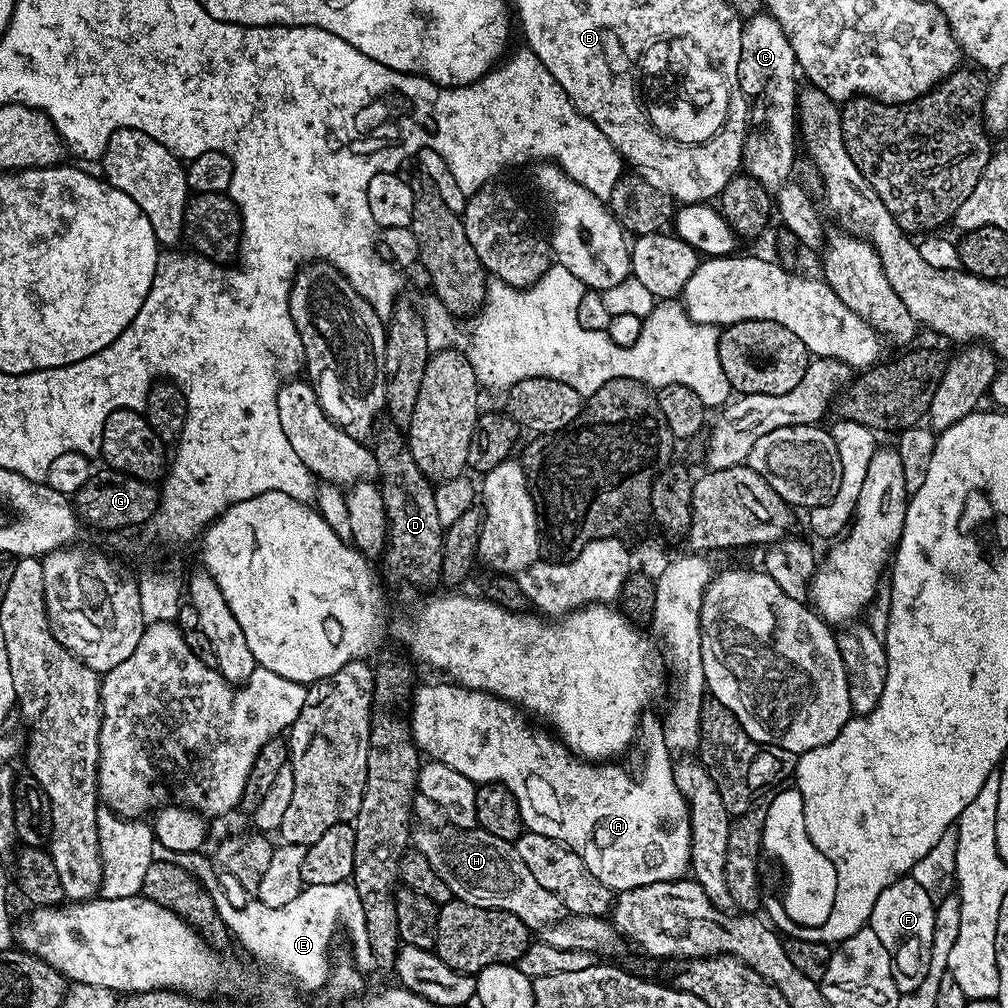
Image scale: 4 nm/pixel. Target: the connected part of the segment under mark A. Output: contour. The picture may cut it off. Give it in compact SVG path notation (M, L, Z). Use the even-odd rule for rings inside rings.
M455 682L443 683L436 685L424 684L421 688L419 685L410 696L410 701L412 700L412 717L410 717L412 738L416 742L416 747L420 749L425 757L441 760L443 764L450 766L450 770L458 770L458 774L466 774L466 778L470 778L472 783L477 786L482 784L501 784L509 788L518 802L518 810L520 811L520 817L524 820L525 829L542 834L560 844L565 844L569 850L582 858L582 862L586 862L586 870L590 870L590 874L594 874L594 878L598 878L598 882L602 882L606 887L611 888L613 893L619 894L638 886L650 886L654 882L678 880L689 871L692 862L692 819L688 813L688 804L684 800L684 795L680 793L676 785L673 757L660 738L654 738L654 740L649 742L648 753L644 756L644 769L640 772L640 780L635 780L630 773L623 772L620 768L615 768L615 763L592 763L583 758L577 758L573 753L569 752L564 743L558 742L555 735L549 734L547 731L544 731L545 733L535 732L524 721L526 719L525 713L517 705L507 700L499 700L488 692L481 692L472 688L461 688Z

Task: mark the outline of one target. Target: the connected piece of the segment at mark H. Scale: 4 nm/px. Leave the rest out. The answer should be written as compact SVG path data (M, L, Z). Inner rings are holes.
M420 826L417 829L417 832L416 829L414 832L415 851L420 852L426 858L426 862L430 862L430 866L442 878L442 882L446 882L450 886L455 899L470 902L470 906L506 910L510 914L522 918L522 922L529 930L536 930L536 928L540 930L545 926L561 923L565 911L558 894L550 894L550 890L546 890L546 886L540 885L538 878L534 878L534 874L530 874L526 862L522 862L522 858L518 858L513 841L494 838L494 834L484 831L479 826L475 828L453 828L451 826L425 828Z

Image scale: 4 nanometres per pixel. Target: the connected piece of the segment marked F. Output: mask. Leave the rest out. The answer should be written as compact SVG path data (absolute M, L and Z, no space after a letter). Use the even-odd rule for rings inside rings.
M911 874L886 886L886 890L878 894L878 902L874 902L870 927L874 934L878 934L882 946L886 946L890 954L894 982L901 993L917 990L926 978L926 972L930 968L935 914L936 904L932 896L926 894L926 890L918 886L918 882L914 882Z

